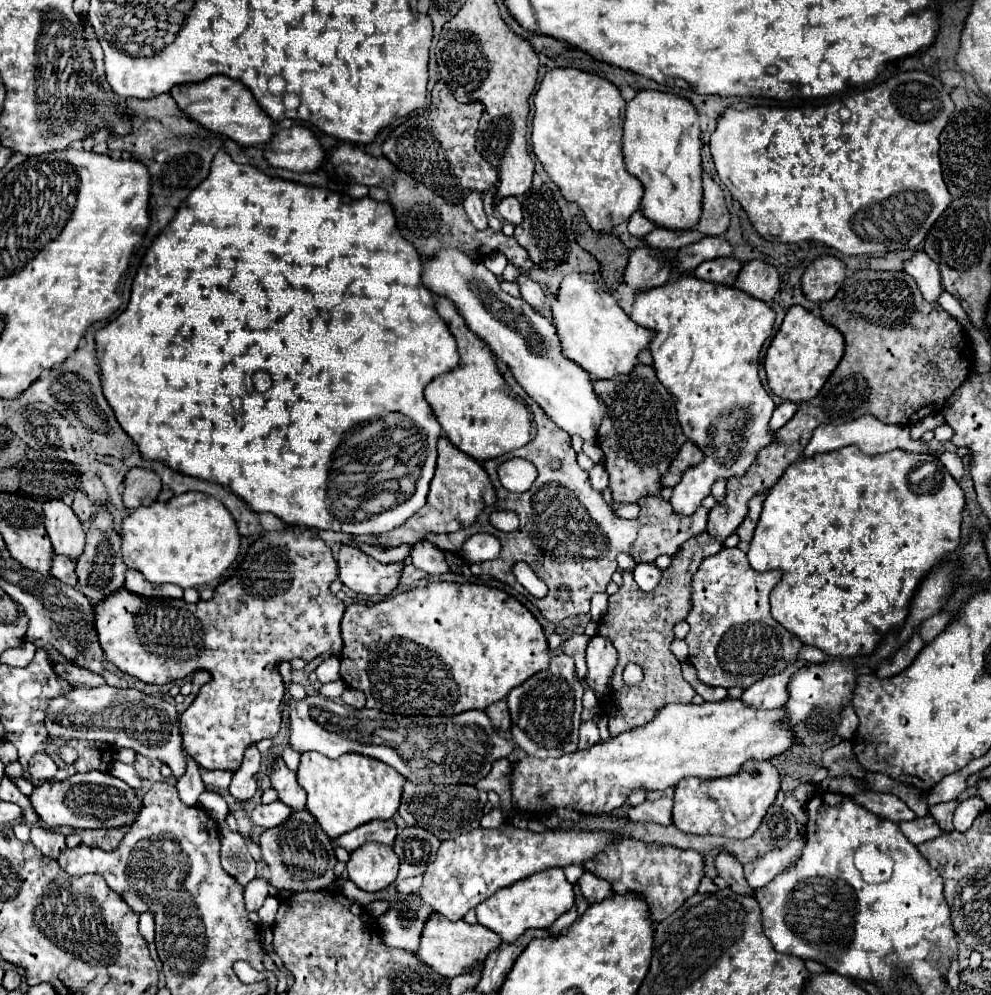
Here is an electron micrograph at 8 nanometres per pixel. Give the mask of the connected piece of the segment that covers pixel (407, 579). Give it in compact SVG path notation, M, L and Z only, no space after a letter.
M409 564L409 566L405 566L405 570L403 570L403 576L401 576L401 584L409 586L409 584L413 584L413 580L421 580L421 578L427 578L427 576L429 576L427 572L423 572L423 570L415 568L413 564Z

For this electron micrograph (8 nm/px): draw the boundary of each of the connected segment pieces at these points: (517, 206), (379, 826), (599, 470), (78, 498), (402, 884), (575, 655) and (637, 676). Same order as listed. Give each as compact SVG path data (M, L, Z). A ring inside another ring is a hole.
M509 196L509 198L503 198L503 200L497 204L497 214L499 214L501 218L505 218L509 224L517 226L517 224L523 222L521 204L523 204L523 196Z
M373 820L373 822L367 822L363 826L351 830L349 834L339 836L335 842L339 846L343 846L345 850L353 852L371 840L381 842L381 844L393 844L395 836L397 836L397 826L393 820Z
M595 464L591 470L589 470L589 480L591 480L591 486L599 492L603 492L607 486L609 486L609 474L605 472L605 468L601 464Z
M77 492L77 494L75 494L75 500L73 500L73 504L71 504L71 510L77 514L77 518L79 518L81 522L85 522L85 520L89 520L91 514L93 514L93 504L91 504L91 500L89 500L83 492Z
M413 876L413 878L405 878L405 880L397 880L397 892L401 896L407 894L415 894L421 888L421 876Z
M573 634L571 638L567 638L561 648L565 654L569 654L573 660L575 660L575 666L577 666L577 676L583 680L585 678L585 672L587 672L587 666L585 666L585 648L589 644L589 636L585 634Z
M630 663L623 672L623 680L626 684L637 685L643 679L643 671L636 664Z

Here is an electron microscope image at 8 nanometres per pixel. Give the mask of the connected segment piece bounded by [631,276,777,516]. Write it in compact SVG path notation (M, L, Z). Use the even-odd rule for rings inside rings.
M681 276L665 286L639 292L631 320L655 332L649 342L655 374L677 398L675 410L683 434L705 456L699 466L683 474L671 496L673 510L691 516L711 494L713 482L743 476L759 450L777 438L777 432L769 428L773 400L757 374L759 352L773 330L775 312L731 286Z

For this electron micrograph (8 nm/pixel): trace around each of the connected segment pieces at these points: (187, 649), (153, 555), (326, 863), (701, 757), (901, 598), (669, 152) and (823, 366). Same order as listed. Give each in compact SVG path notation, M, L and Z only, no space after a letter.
M295 526L283 532L265 532L249 546L235 576L219 584L213 598L207 602L199 600L197 604L187 604L185 600L141 598L125 588L105 598L95 608L99 644L109 662L147 684L179 682L197 670L213 670L213 678L199 690L193 704L179 718L183 750L205 770L235 772L241 766L247 746L279 732L281 702L285 694L283 678L277 670L279 662L303 658L309 663L325 652L341 652L343 638L339 624L345 604L329 590L335 576L337 560L317 530Z
M185 492L173 496L167 502L153 502L149 506L139 506L127 518L123 518L121 528L121 550L127 568L139 570L151 584L175 584L181 588L201 588L211 580L217 580L239 552L239 532L229 510L213 496L201 492Z
M293 812L293 816L271 830L265 830L259 840L265 864L271 872L271 886L277 890L323 890L327 884L335 880L333 866L337 862L333 852L333 842L327 838L327 834L317 826L317 820L307 812Z
M739 698L703 702L701 706L669 704L657 712L653 722L609 738L605 744L599 742L561 758L537 760L527 756L511 772L513 804L533 814L573 808L581 814L609 816L619 810L629 792L639 786L665 790L677 786L685 776L731 776L737 774L747 760L771 760L795 744L799 744L799 740L787 726L785 706L759 710Z
M845 446L835 452L817 454L815 458L795 462L783 472L783 476L769 490L769 496L763 502L763 512L761 512L759 524L755 528L755 536L749 544L747 558L751 562L751 568L757 572L765 572L765 570L781 570L783 572L781 582L771 592L771 614L783 628L787 628L789 632L799 636L799 640L803 644L815 646L831 658L869 656L877 650L877 646L881 644L881 638L885 638L885 634L889 630L897 630L899 626L903 626L903 622L909 614L909 602L913 600L913 594L917 592L917 588L921 586L921 582L925 580L929 570L937 568L941 562L947 562L951 552L957 550L959 536L961 536L963 506L965 506L963 490L959 488L955 478L947 472L947 468L939 462L939 458L933 458L929 454L909 454L903 450L867 456L857 446Z
M643 90L627 104L623 156L629 174L639 178L645 188L641 212L647 220L667 230L689 230L699 222L703 202L701 146L697 110L685 98Z
M791 306L765 354L765 372L773 394L795 404L817 396L843 358L843 334L803 306Z

